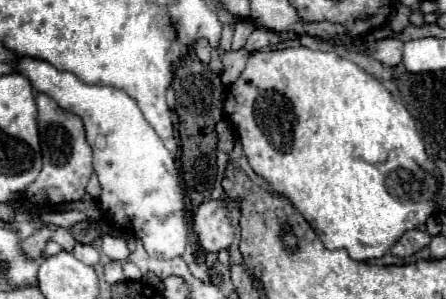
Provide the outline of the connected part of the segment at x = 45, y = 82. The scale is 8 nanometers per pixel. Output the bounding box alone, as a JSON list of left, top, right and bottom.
[18,59,188,259]

